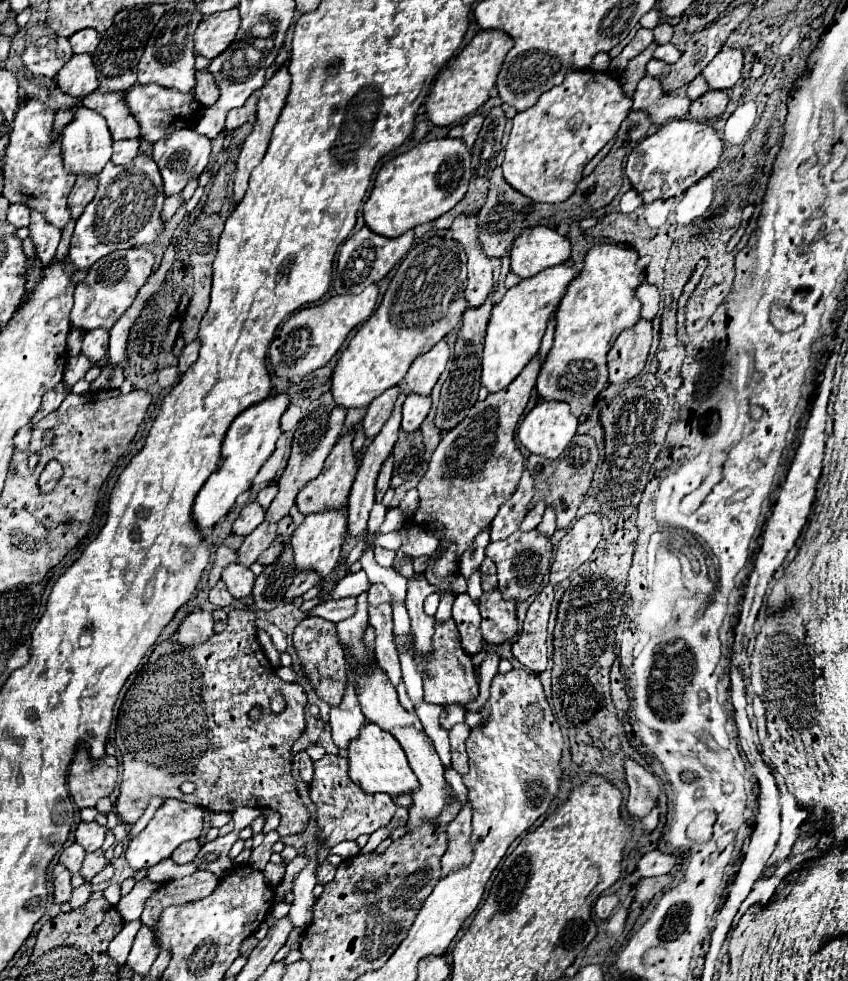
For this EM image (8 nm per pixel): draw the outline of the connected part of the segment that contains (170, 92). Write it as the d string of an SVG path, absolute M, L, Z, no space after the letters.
M136 84L134 88L130 88L126 92L126 102L128 102L128 108L132 110L132 114L136 116L136 120L142 126L142 138L146 142L152 142L152 144L156 140L168 136L174 130L194 128L196 122L198 122L198 116L202 112L202 108L204 108L196 100L196 96L192 96L192 92L182 94L182 92L176 92L174 88L162 88L158 84L148 84L148 86Z

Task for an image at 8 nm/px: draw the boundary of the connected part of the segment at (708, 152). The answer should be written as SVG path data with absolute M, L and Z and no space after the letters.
M672 120L646 136L626 160L626 176L644 198L644 204L654 200L668 200L684 194L692 184L708 176L720 166L724 142L708 122Z

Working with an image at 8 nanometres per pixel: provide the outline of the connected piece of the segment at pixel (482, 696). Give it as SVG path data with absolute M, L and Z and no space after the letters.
M496 654L484 658L482 668L480 668L480 680L478 680L478 684L480 684L480 694L478 694L476 702L466 704L466 712L480 712L480 708L486 704L486 700L488 700L488 696L490 696L492 678L494 678L496 672L498 672L498 662L500 662L500 658L498 658Z

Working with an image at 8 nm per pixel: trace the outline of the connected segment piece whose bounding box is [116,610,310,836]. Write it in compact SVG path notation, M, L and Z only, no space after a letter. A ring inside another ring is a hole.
M232 610L228 614L228 626L224 632L210 636L204 644L194 644L188 648L180 648L172 638L158 642L148 662L142 666L144 676L140 676L140 684L148 684L148 688L164 688L164 696L168 700L184 700L184 708L200 708L204 712L204 728L196 732L196 740L204 740L204 748L200 752L192 752L188 760L168 760L168 764L148 764L148 760L132 760L132 756L122 756L122 782L120 796L116 802L116 814L122 822L134 824L144 814L148 802L154 796L164 798L180 798L198 806L204 806L212 812L234 812L236 808L272 808L280 812L280 836L302 834L308 826L310 812L296 792L296 782L292 778L292 744L306 730L306 692L300 684L288 684L278 678L274 666L266 658L264 650L256 638L256 614L252 610ZM274 692L282 692L286 698L286 710L282 714L274 714L268 706L270 696ZM260 706L260 718L250 720L248 712ZM192 782L194 792L182 794L180 784Z

